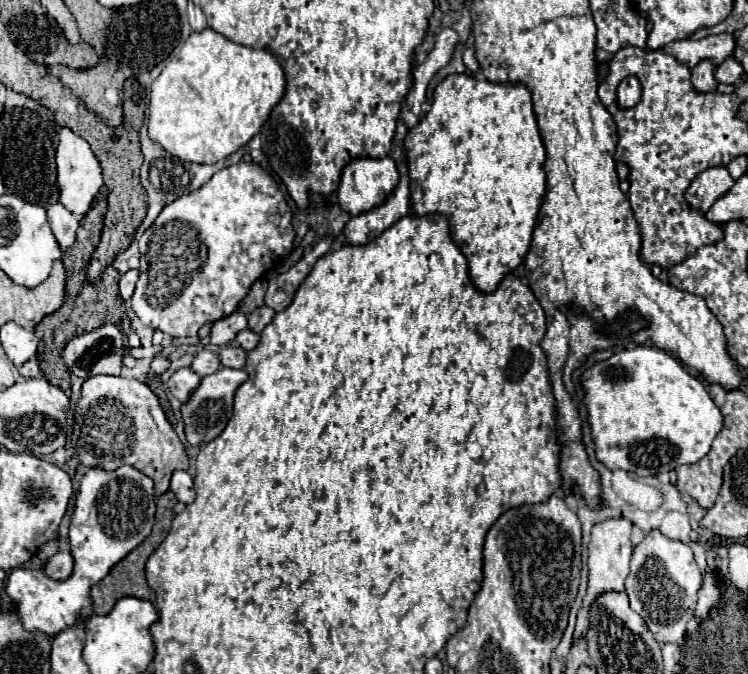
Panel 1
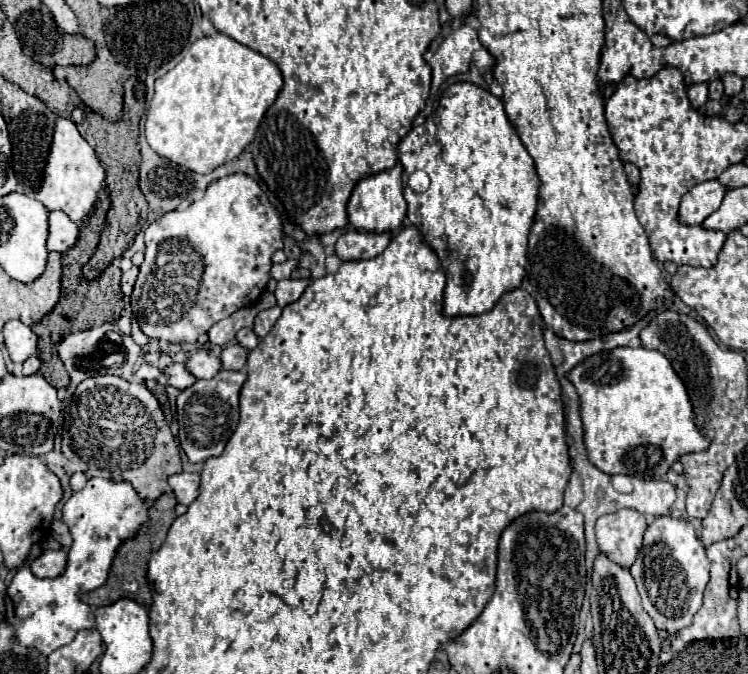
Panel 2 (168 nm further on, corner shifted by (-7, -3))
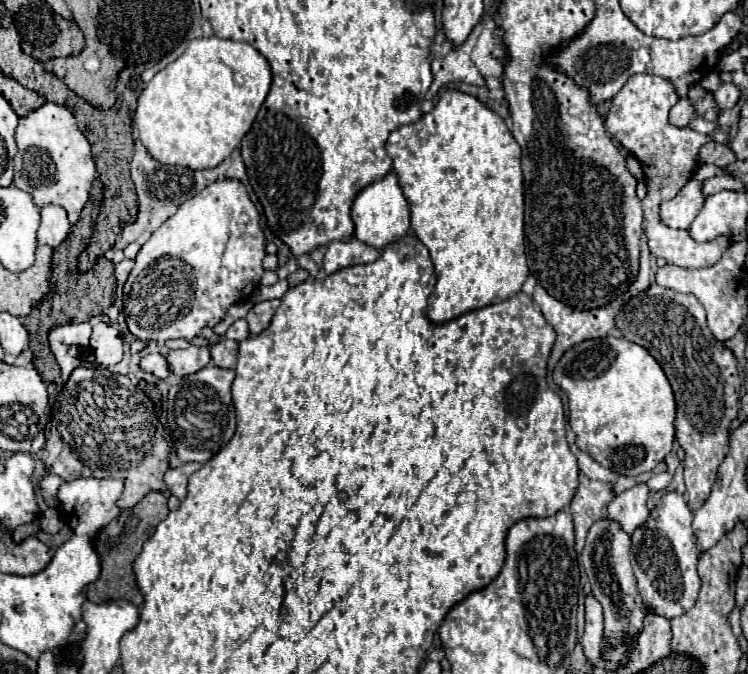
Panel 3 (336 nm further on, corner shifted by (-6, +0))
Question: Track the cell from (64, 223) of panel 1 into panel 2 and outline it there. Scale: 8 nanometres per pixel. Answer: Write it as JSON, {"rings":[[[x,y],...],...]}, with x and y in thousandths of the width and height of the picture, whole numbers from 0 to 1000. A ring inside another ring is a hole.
{"rings":[[[71,312],[66,315],[66,353],[63,353],[63,368],[74,374],[87,374],[92,371],[106,350],[106,335],[92,326],[87,315]]]}

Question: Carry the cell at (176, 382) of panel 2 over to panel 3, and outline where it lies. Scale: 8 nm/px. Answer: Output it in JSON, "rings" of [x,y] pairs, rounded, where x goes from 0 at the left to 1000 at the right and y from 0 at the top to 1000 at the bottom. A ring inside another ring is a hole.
{"rings":[[[214,524],[195,527],[195,530],[187,536],[187,547],[193,547],[195,553],[209,556],[211,562],[225,562],[225,559],[230,556],[230,553],[227,553],[227,545],[222,542],[222,530],[214,527]]]}

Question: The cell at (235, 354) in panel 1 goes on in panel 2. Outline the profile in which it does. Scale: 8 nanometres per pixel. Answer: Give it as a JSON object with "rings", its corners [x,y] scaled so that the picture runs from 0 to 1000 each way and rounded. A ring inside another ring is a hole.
{"rings":[[[303,510],[295,522],[298,549],[325,549],[330,540],[330,519],[320,510]]]}

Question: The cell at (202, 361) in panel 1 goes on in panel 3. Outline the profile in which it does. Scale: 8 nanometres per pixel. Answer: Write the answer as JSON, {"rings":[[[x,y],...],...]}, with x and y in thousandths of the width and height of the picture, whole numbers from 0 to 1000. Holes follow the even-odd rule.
{"rings":[[[254,512],[251,518],[241,518],[241,521],[225,521],[225,542],[227,550],[238,559],[249,559],[257,556],[267,547],[273,547],[281,539],[281,518],[278,515],[262,515]]]}

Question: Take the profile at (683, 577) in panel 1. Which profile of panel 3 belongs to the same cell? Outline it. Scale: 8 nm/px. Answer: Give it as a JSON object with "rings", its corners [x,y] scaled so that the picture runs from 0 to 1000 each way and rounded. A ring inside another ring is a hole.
{"rings":[[[890,731],[869,761],[864,779],[848,788],[842,823],[853,859],[853,877],[869,909],[901,918],[928,901],[939,865],[930,847],[936,815],[930,812],[925,788],[925,761],[909,731]]]}

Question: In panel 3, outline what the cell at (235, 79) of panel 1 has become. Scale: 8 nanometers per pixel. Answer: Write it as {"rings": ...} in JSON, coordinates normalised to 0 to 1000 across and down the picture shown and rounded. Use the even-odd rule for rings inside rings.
{"rings":[[[289,52],[259,58],[235,91],[230,91],[203,114],[203,120],[184,144],[184,159],[179,168],[184,203],[198,221],[198,227],[214,242],[254,251],[289,248],[302,233],[307,233],[313,221],[321,218],[324,203],[334,194],[353,147],[361,138],[361,126],[364,126],[361,93],[337,67],[326,61],[297,58]]]}

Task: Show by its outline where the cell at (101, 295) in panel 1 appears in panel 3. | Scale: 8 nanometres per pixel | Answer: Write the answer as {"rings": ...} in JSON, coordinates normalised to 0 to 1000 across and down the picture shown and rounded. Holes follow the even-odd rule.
{"rings":[[[118,298],[115,307],[110,310],[110,322],[104,331],[96,334],[94,349],[80,361],[80,366],[72,369],[70,381],[70,414],[67,414],[67,435],[43,458],[43,464],[32,473],[32,482],[40,494],[40,518],[45,524],[45,545],[51,547],[53,559],[61,568],[78,568],[80,559],[80,545],[64,515],[64,491],[72,482],[86,482],[86,479],[110,479],[118,476],[126,467],[136,467],[152,447],[152,429],[155,429],[155,411],[152,411],[152,390],[144,384],[128,387],[128,393],[118,405],[104,402],[104,378],[110,369],[115,369],[115,361],[123,352],[123,343],[128,334],[128,322],[134,316],[134,301]]]}

